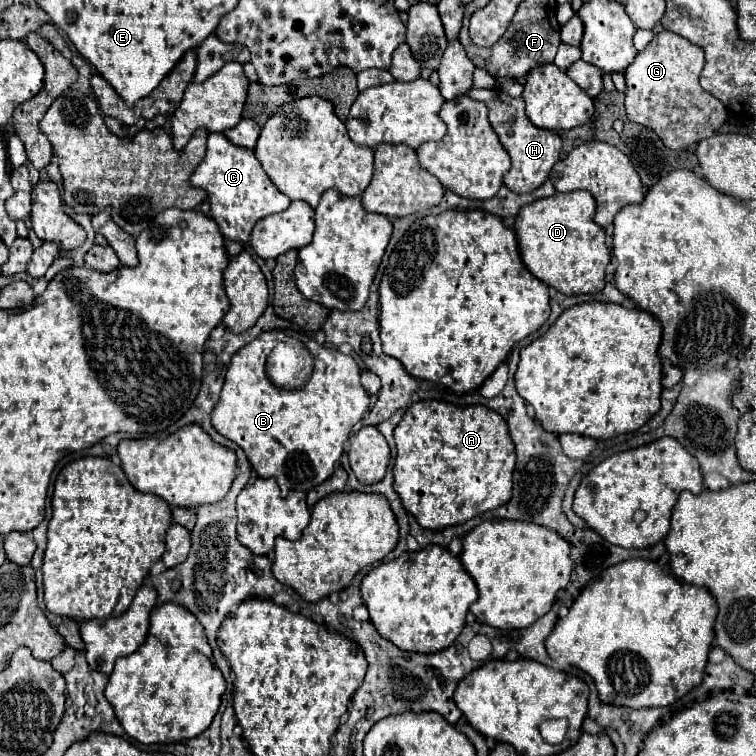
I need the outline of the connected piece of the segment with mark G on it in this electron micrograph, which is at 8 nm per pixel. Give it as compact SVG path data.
M662 30L652 42L638 52L634 62L624 70L626 76L626 112L636 124L652 128L668 148L684 150L690 144L712 136L728 118L720 100L706 92L698 78L704 66L704 50L690 40Z

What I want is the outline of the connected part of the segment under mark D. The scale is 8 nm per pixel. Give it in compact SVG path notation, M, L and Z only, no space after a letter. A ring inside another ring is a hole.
M556 192L554 196L526 204L526 208L516 216L514 230L522 260L536 278L566 296L596 294L606 286L604 274L610 264L610 248L606 246L604 228L594 222L594 214L596 200L590 192Z

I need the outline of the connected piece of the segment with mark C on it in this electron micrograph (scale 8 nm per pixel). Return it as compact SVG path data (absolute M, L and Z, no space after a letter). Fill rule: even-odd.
M208 134L206 156L200 168L196 168L190 176L190 184L208 192L208 200L212 206L210 214L218 222L220 232L224 234L224 238L240 244L246 244L250 240L250 232L260 218L282 212L290 204L290 198L286 198L262 170L254 152L250 148L232 144L224 134Z

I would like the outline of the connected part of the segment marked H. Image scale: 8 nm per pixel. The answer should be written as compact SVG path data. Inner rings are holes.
M472 88L468 94L488 104L488 108L490 108L490 116L488 116L490 124L494 126L500 142L504 144L506 152L512 158L512 168L504 174L504 184L516 194L532 192L538 186L542 186L544 180L548 178L554 162L560 158L562 138L552 130L542 130L542 128L534 126L524 116L524 100L522 98L512 98L512 96L504 94L504 92L500 92L498 88L492 88L492 90L476 90L476 88Z

